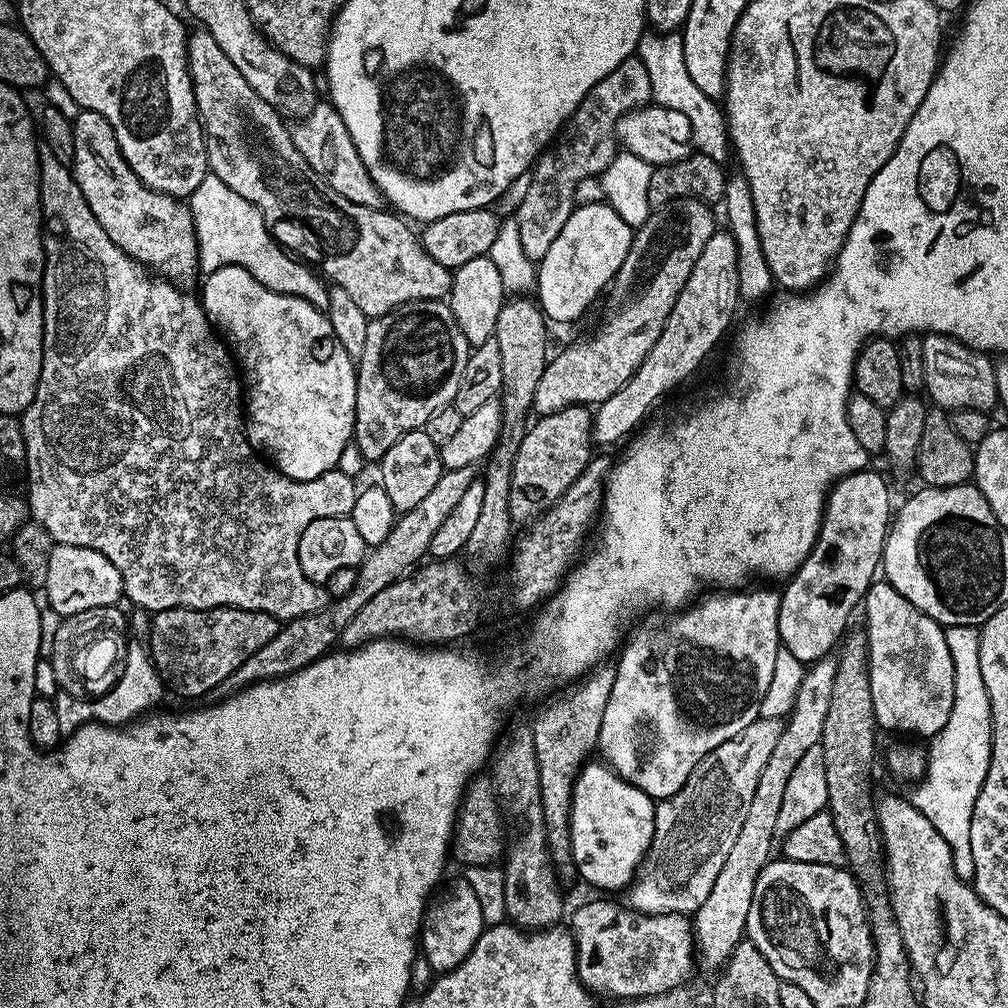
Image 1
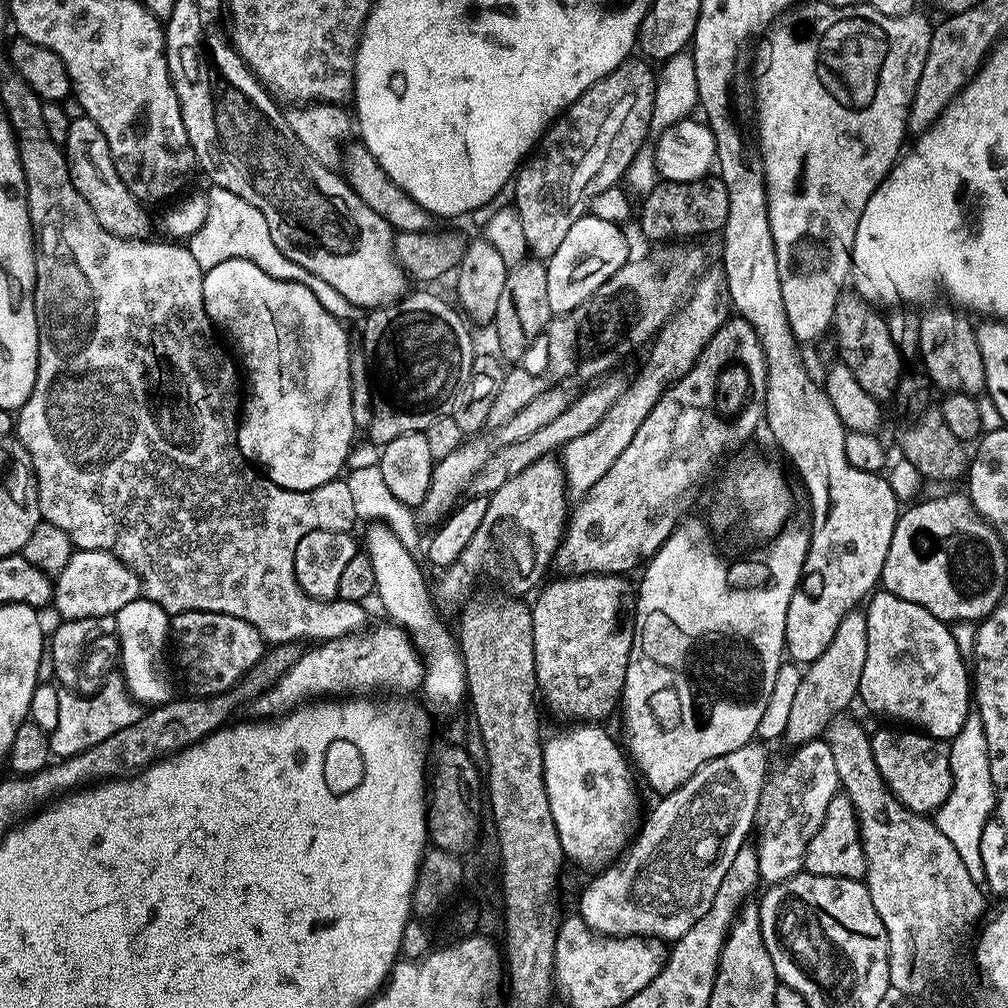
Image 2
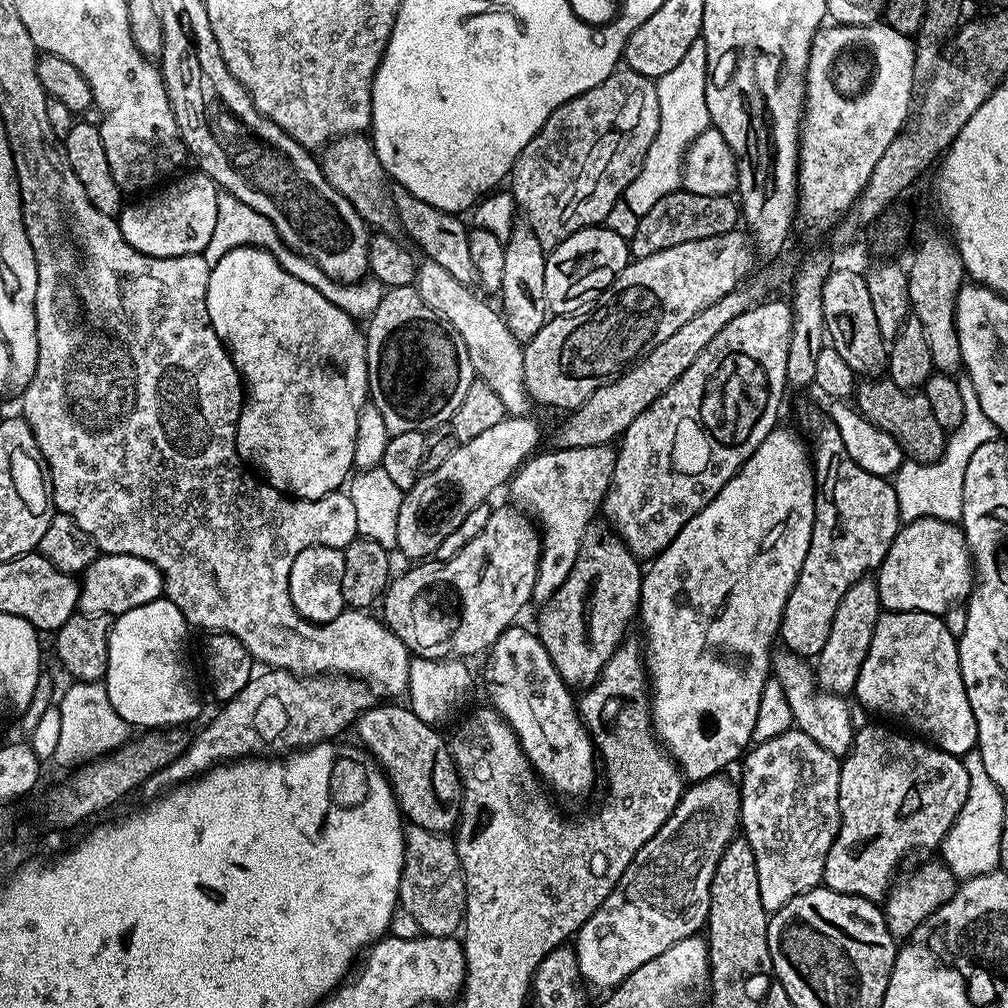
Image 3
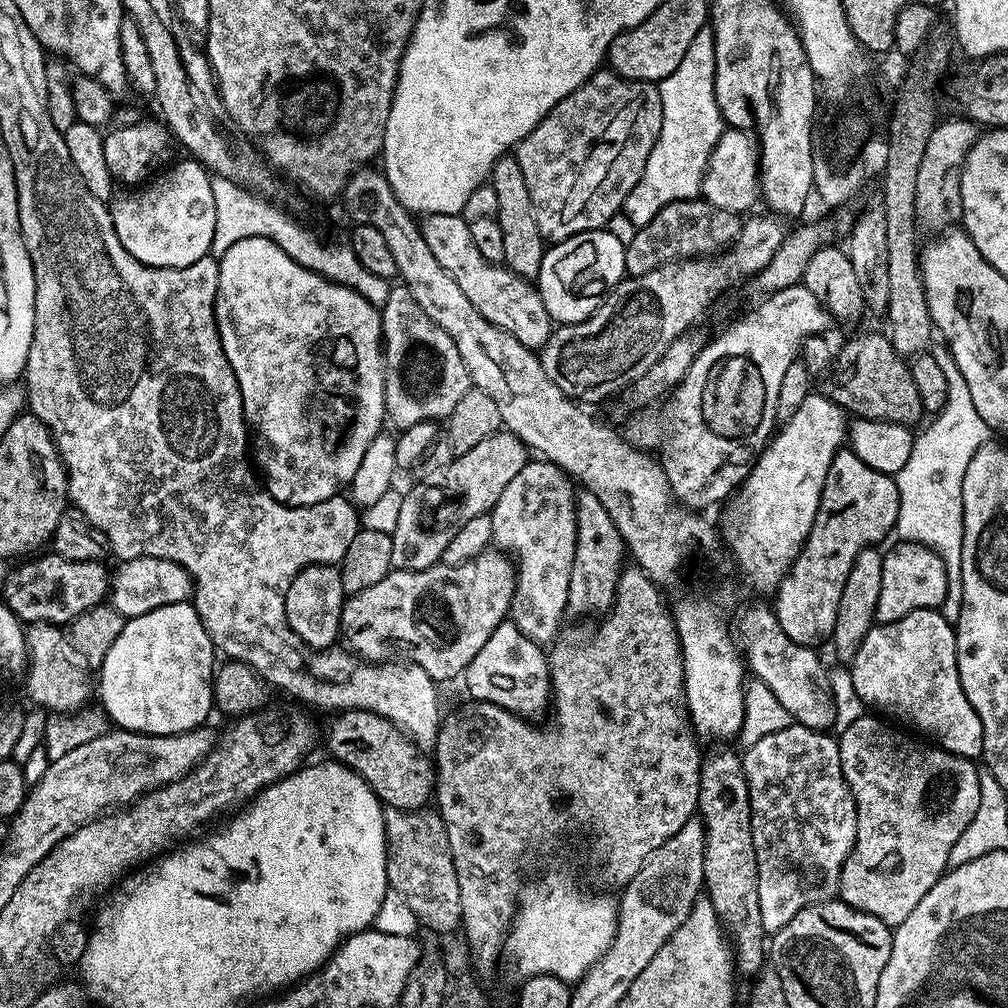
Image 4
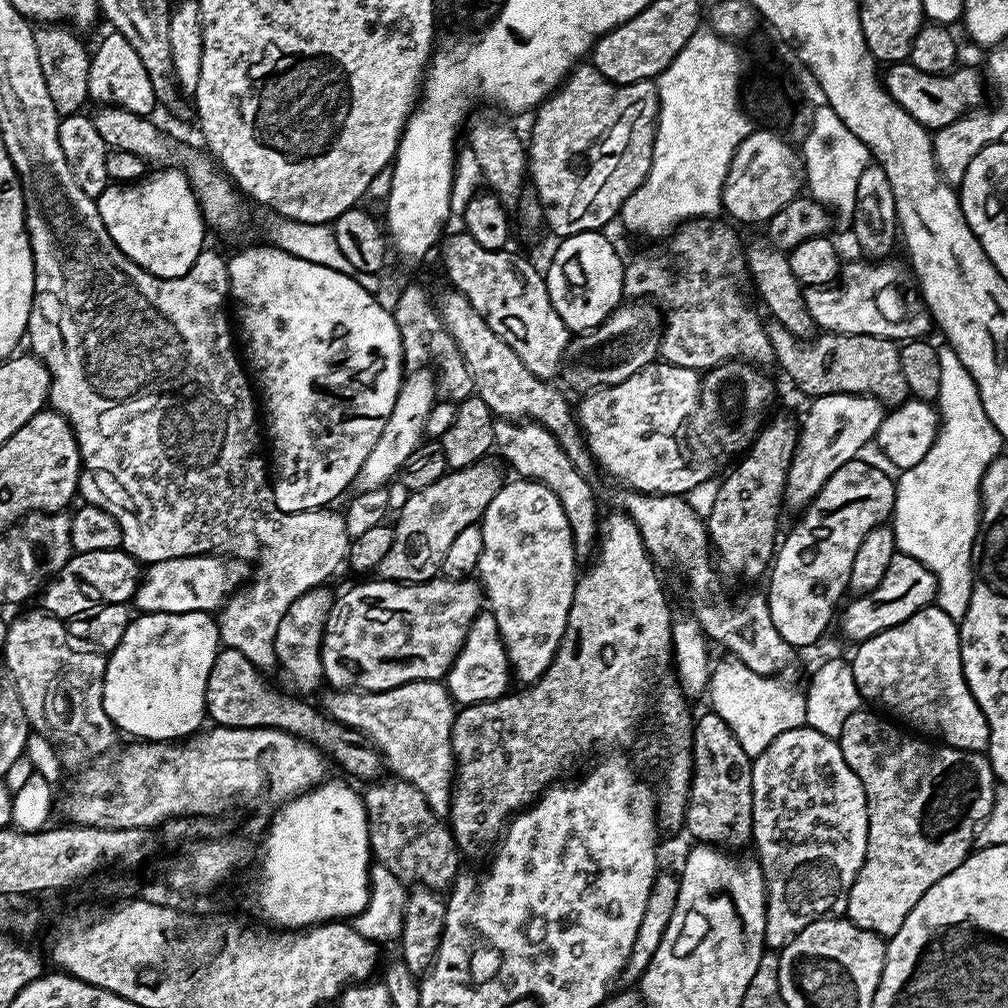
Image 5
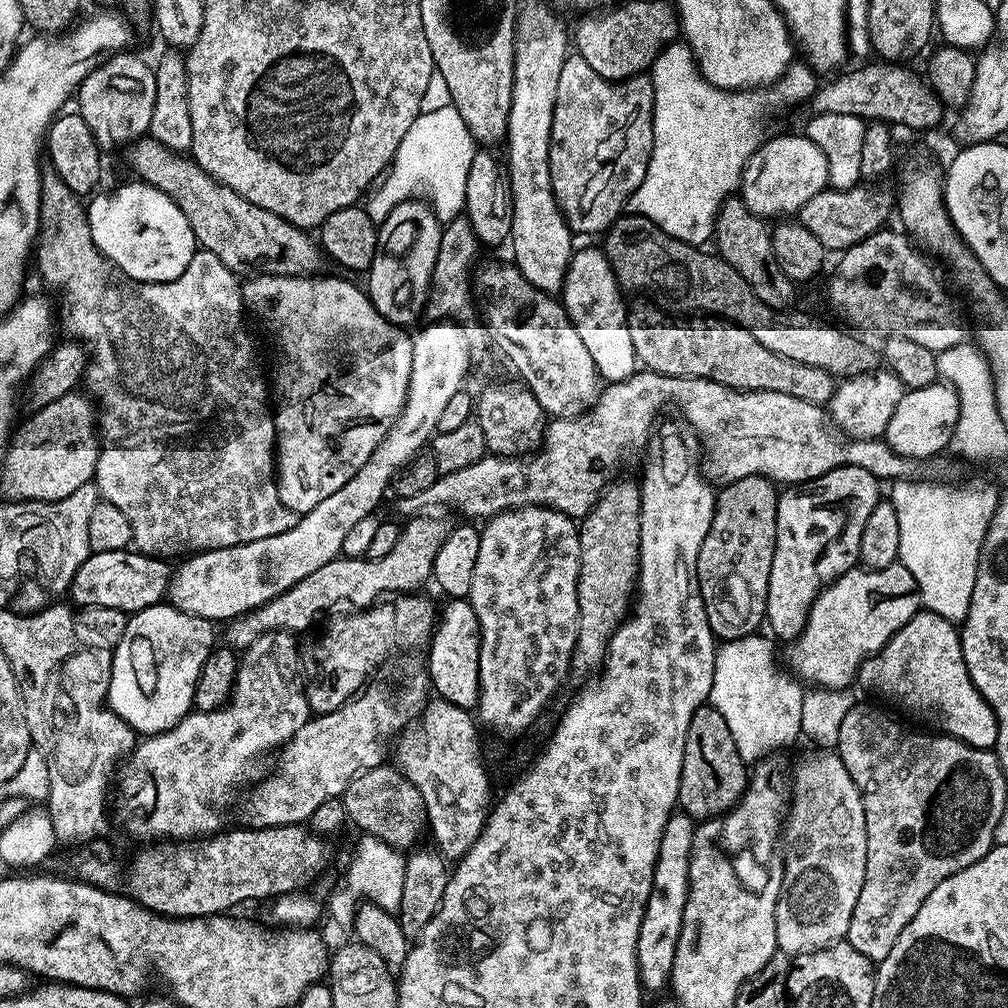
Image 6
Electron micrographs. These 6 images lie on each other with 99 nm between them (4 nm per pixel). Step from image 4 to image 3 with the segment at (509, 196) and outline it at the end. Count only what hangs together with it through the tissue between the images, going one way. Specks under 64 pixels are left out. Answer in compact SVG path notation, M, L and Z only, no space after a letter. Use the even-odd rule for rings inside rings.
M517 222L510 230L510 238L505 243L506 263L502 269L502 286L498 293L499 299L504 299L504 308L502 315L508 321L508 328L514 333L516 339L521 342L527 342L534 338L542 330L546 315L549 311L548 299L546 298L546 262L548 261L548 252L538 242L534 230L526 222Z

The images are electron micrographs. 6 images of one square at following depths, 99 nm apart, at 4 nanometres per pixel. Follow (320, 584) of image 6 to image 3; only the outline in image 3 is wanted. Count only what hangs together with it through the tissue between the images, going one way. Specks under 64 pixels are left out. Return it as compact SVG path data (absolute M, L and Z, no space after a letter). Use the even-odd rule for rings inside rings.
M528 414L523 416L505 415L502 422L488 428L484 433L478 434L478 438L470 438L470 442L465 444L457 443L454 454L450 454L450 458L446 458L446 462L442 462L442 466L438 466L438 470L421 475L420 481L410 491L404 493L404 501L398 511L396 542L398 552L409 556L412 562L420 562L431 557L438 550L438 546L442 546L442 542L446 538L450 538L450 534L454 534L454 530L458 530L462 518L466 518L466 514L470 514L470 510L485 504L489 499L487 496L491 492L498 491L503 484L505 487L511 481L525 460L541 447L540 428L530 417L531 415ZM436 500L441 500L444 504L440 504L436 508Z

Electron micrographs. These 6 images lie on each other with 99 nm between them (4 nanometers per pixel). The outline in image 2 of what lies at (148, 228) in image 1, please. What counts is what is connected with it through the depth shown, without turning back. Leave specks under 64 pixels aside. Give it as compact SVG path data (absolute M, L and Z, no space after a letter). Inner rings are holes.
M86 115L77 120L70 120L70 134L66 134L66 142L62 147L64 155L68 158L74 190L78 190L82 198L86 198L90 210L94 210L94 218L98 218L98 222L102 222L102 226L115 236L147 237L149 209L134 196L126 182L122 182L114 158L110 154L106 134L98 130L96 123Z

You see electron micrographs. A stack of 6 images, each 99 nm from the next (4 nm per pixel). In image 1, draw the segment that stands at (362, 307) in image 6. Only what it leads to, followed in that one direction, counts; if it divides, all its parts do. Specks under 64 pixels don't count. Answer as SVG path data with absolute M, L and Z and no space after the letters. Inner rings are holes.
M233 264L207 273L203 279L204 313L230 345L246 377L248 443L256 450L265 448L273 456L274 466L286 478L313 480L333 471L354 440L356 364L332 333L327 315L302 298L278 294L262 286L245 268Z

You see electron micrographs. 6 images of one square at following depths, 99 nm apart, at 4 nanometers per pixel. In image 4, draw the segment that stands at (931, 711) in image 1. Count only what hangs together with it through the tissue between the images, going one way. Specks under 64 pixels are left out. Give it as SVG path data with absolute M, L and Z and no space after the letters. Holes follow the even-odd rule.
M919 608L889 624L877 623L860 643L860 649L850 662L850 668L852 688L856 691L857 698L862 703L869 704L873 713L893 716L888 718L897 725L905 724L900 725L905 729L913 728L908 730L927 738L933 745L945 748L950 754L969 758L983 757L982 722L962 690L956 661L956 629L946 619L943 611Z

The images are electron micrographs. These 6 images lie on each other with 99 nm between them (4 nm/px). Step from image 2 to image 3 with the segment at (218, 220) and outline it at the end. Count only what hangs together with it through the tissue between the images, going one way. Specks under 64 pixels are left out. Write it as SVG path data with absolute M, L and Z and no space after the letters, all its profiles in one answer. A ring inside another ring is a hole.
M221 191L218 198L218 222L214 222L214 234L202 255L204 261L211 266L217 264L223 256L230 254L230 250L235 248L265 248L282 266L282 270L294 274L294 278L306 282L306 286L314 286L314 290L318 290L318 294L322 294L322 298L334 302L334 306L338 306L344 312L349 312L353 318L361 318L360 316L371 318L374 310L378 310L378 302L382 302L386 291L384 285L376 280L365 278L358 284L360 296L358 293L352 292L356 290L350 290L349 285L330 278L320 267L307 260L302 254L290 251L274 230L272 223L262 214L258 214L258 210L246 206L246 202L234 198L229 192Z

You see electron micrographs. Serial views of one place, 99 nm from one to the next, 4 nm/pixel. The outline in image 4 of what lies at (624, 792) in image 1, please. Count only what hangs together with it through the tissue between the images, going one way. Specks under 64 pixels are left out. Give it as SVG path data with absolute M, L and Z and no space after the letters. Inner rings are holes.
M508 618L486 638L486 646L474 654L474 662L470 662L462 674L463 680L472 700L497 704L521 718L532 718L540 704L547 705L550 700L550 669L545 649L526 638Z

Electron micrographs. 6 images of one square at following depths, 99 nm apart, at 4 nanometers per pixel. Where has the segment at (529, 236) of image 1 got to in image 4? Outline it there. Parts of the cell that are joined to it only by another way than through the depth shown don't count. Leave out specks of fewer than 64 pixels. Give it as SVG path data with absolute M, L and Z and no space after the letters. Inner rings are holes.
M601 70L578 86L574 94L566 94L514 149L534 201L534 214L538 214L538 230L545 241L559 242L579 232L603 229L608 220L623 209L624 199L642 178L646 158L650 158L650 150L654 150L661 130L662 98L655 83L627 80L614 71Z

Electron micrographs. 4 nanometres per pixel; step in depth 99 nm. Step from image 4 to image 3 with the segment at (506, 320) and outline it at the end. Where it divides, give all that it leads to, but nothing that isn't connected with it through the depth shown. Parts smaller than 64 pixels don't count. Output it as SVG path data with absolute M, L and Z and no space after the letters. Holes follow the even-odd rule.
M393 187L390 195L396 207L396 217L400 219L403 235L408 235L407 239L417 249L420 247L427 259L438 262L438 266L443 266L453 278L458 278L458 282L469 286L475 285L477 278L474 261L470 258L469 225L463 224L460 221L463 219L457 213L438 210L438 206L430 206L430 202L422 202L422 198L414 198L414 194L410 194L410 190L405 188Z

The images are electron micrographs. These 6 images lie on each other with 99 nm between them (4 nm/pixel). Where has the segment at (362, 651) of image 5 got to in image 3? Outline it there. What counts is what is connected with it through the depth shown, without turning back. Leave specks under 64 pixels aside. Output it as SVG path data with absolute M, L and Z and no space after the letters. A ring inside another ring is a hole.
M493 507L490 518L486 518L486 526L482 526L482 530L478 530L478 534L474 534L474 538L470 538L470 542L466 542L466 546L462 546L462 550L458 550L454 558L432 558L427 562L417 563L409 572L404 572L401 576L399 573L389 583L382 597L382 620L408 647L409 653L426 660L469 658L468 656L476 656L479 652L487 653L492 643L517 623L516 615L530 604L534 582L538 578L541 535L519 508L507 507Z

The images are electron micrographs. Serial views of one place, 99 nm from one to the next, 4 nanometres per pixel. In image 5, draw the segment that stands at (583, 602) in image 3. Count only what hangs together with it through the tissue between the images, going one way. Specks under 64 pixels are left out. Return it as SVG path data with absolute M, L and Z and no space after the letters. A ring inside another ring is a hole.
M500 418L494 426L494 448L497 453L500 451L499 459L516 471L513 473L517 477L537 480L555 494L558 502L562 502L562 510L566 510L577 557L591 557L600 538L602 511L600 512L599 506L596 505L596 492L592 489L591 482L569 458L558 438L540 424L513 422Z

